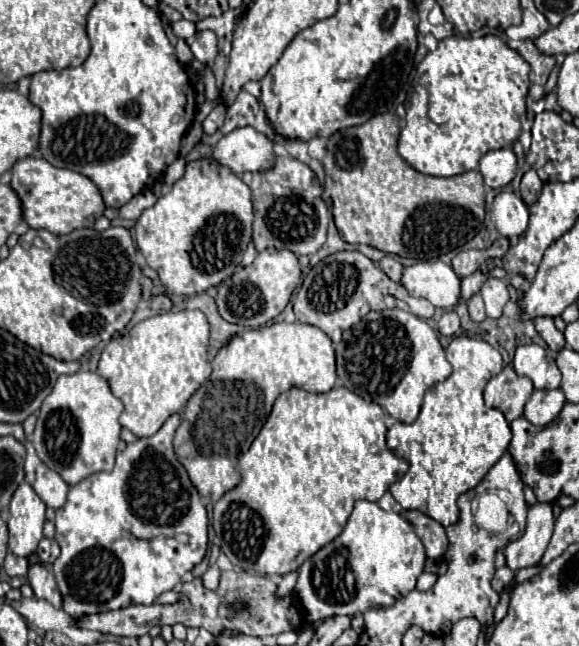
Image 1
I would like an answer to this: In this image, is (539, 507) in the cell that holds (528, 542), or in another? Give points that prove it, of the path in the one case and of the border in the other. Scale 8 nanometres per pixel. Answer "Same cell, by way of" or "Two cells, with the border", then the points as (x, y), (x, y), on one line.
Same cell, by way of (533, 525)

